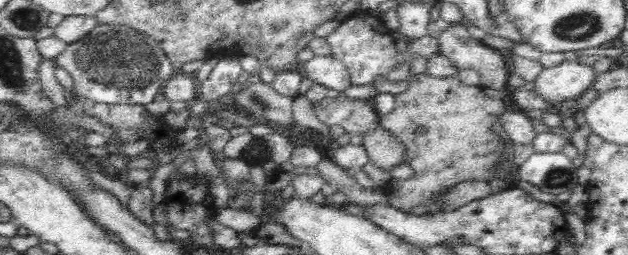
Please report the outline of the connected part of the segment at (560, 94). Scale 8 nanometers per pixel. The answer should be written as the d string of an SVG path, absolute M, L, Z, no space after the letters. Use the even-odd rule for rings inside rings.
M565 60L559 65L543 68L533 81L532 91L549 105L560 106L564 101L579 100L585 91L594 87L595 79L592 66Z

